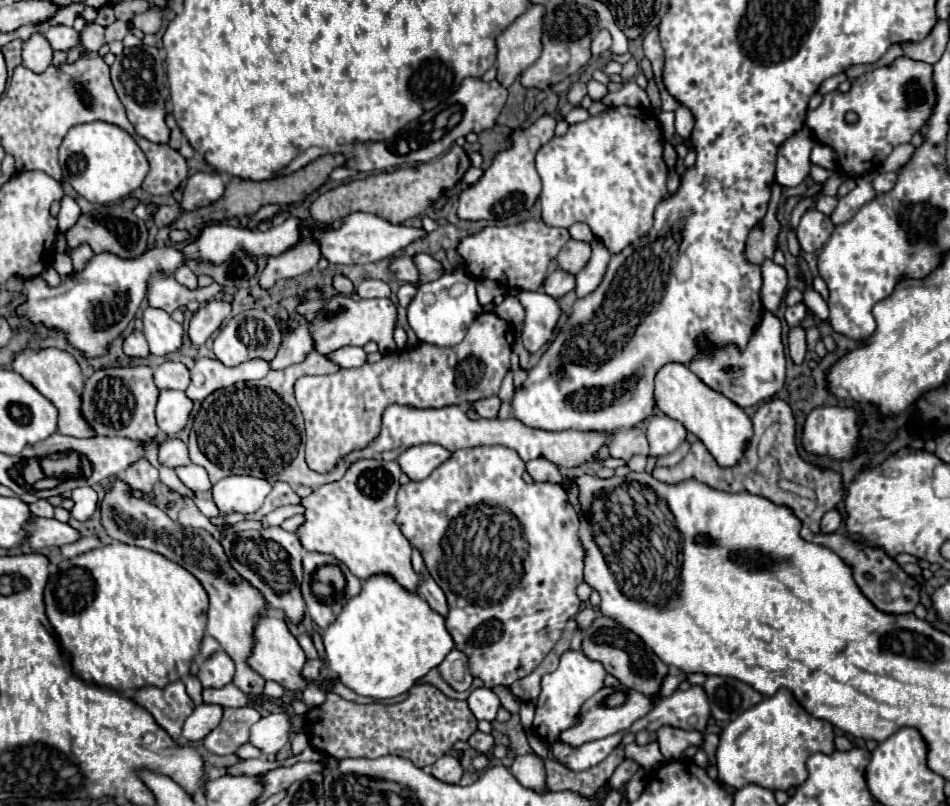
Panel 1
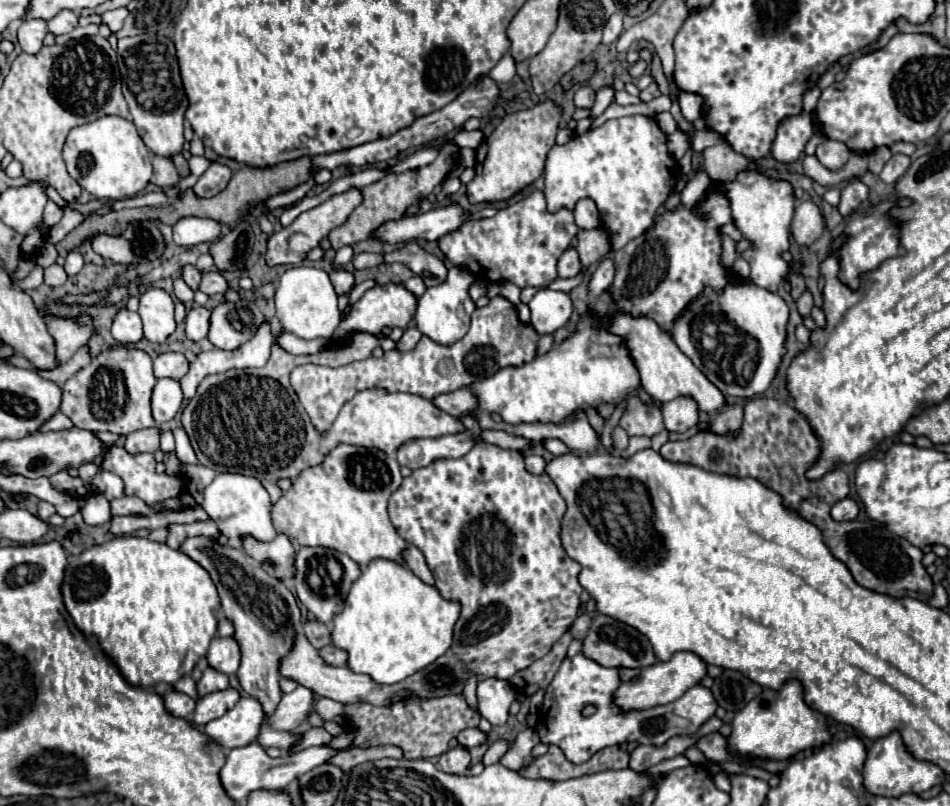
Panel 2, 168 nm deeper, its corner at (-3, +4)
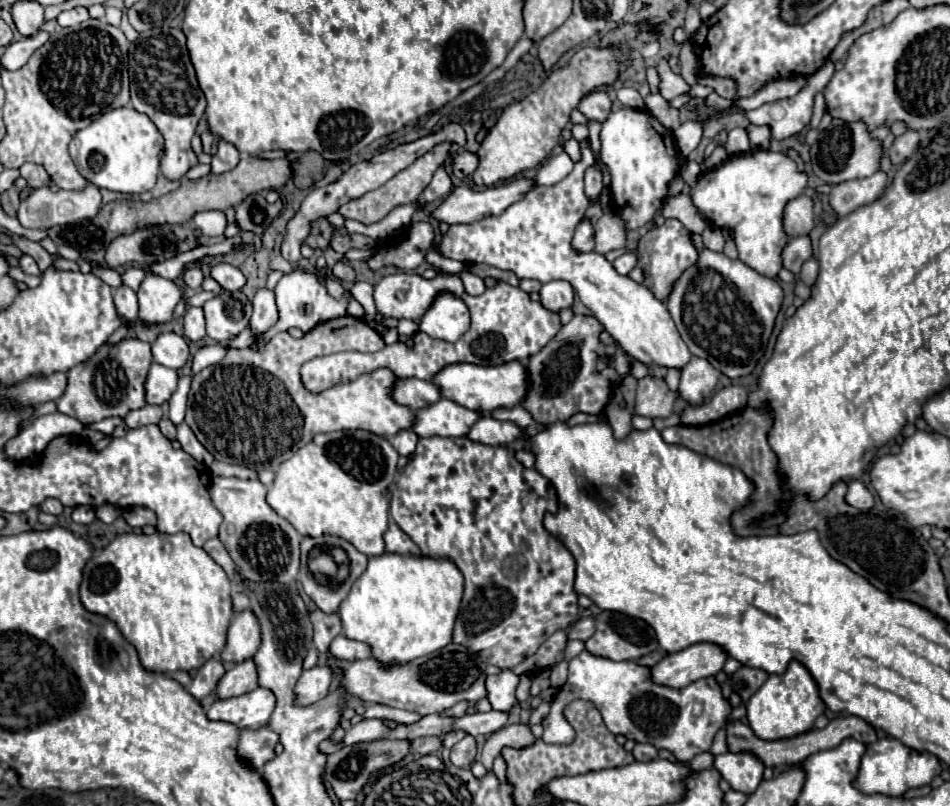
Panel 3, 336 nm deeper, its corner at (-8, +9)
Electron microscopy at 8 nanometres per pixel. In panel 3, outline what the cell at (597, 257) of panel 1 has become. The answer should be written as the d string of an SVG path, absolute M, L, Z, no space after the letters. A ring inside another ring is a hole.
M623 254L613 262L613 266L615 266L615 270L619 270L619 274L629 274L637 264L639 264L637 254Z

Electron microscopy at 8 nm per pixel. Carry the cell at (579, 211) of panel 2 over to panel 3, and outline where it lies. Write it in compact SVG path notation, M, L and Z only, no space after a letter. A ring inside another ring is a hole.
M589 166L585 170L585 194L591 202L597 202L599 200L599 194L603 190L603 184L601 184L601 172L595 168L595 166Z

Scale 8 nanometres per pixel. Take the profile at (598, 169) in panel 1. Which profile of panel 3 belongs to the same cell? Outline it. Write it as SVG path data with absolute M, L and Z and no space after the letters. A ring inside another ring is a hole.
M621 108L603 122L601 128L601 160L611 172L611 192L619 216L629 230L653 220L653 214L667 198L667 186L677 176L679 158L673 134L647 110Z

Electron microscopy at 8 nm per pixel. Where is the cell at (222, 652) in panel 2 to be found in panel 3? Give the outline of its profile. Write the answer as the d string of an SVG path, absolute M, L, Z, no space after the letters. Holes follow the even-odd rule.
M251 608L243 612L235 612L229 632L227 632L227 646L221 652L221 658L227 662L243 662L251 658L261 644L261 628L259 620Z

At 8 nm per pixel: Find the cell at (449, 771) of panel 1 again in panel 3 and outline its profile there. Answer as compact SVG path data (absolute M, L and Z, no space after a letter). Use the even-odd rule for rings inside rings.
M465 736L451 748L451 762L459 768L469 768L475 760L475 738Z

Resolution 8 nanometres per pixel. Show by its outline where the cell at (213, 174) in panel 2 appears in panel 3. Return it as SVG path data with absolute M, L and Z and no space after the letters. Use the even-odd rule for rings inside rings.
M219 140L217 150L213 154L213 160L211 160L211 166L213 166L211 172L221 174L227 170L233 170L237 164L239 164L239 150L231 142Z

